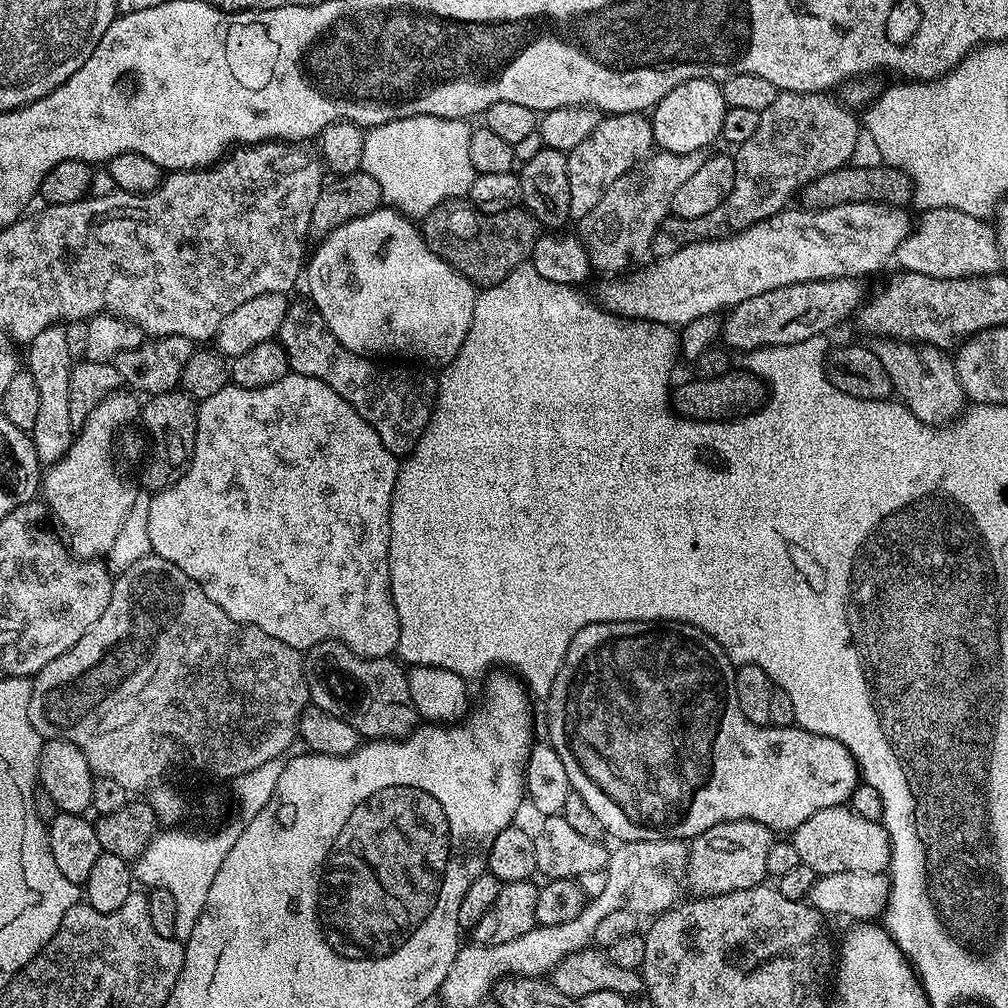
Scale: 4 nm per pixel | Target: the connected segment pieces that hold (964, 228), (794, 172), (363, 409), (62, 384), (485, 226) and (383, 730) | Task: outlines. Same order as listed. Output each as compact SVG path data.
M930 208L919 215L920 220L918 216L908 237L896 248L894 260L903 271L930 278L990 276L1001 271L996 229L987 219L953 208Z
M777 91L774 102L770 102L770 106L766 106L766 110L760 113L757 136L735 149L734 190L730 190L722 206L718 206L718 210L710 210L710 214L702 214L702 218L682 218L669 214L656 228L652 256L656 258L670 256L678 254L678 250L696 242L722 240L725 236L736 236L750 226L769 220L770 217L785 211L795 201L792 199L795 196L797 199L807 184L822 178L822 174L845 167L854 154L862 124L853 109L844 107L839 99L831 100L830 97L831 95L823 92Z
M304 300L289 303L278 333L278 343L284 348L289 369L321 380L330 386L330 390L342 394L342 398L346 398L346 402L374 426L386 450L398 458L411 452L422 438L436 406L437 377L427 376L424 370L411 372L408 368L383 368L380 365L383 363L375 359L346 350L346 346L330 334L315 304Z
M55 324L42 330L42 334L38 334L38 338L27 345L26 352L26 370L38 385L38 422L30 433L32 445L36 447L41 465L56 464L68 453L74 439L74 429L70 422L70 374L74 358L66 343L66 327Z
M449 202L440 204L429 216L424 217L422 231L425 242L430 250L434 250L434 254L438 254L438 258L451 261L452 256L460 252L460 260L451 261L452 268L476 285L477 289L483 290L502 282L531 257L542 235L542 225L523 207L489 214L478 211L468 202Z
M325 642L307 649L304 673L309 701L326 714L350 722L362 738L398 740L412 735L417 727L418 715L410 696L408 673L395 659L355 656L345 644Z

